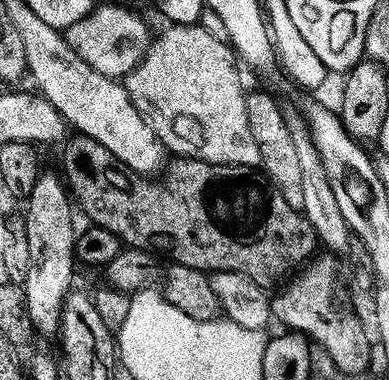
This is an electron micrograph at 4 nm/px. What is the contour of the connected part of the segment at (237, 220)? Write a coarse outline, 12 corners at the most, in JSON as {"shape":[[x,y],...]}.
{"shape":[[72,134],[94,226],[260,285],[316,254],[262,170],[175,157],[135,174]]}

